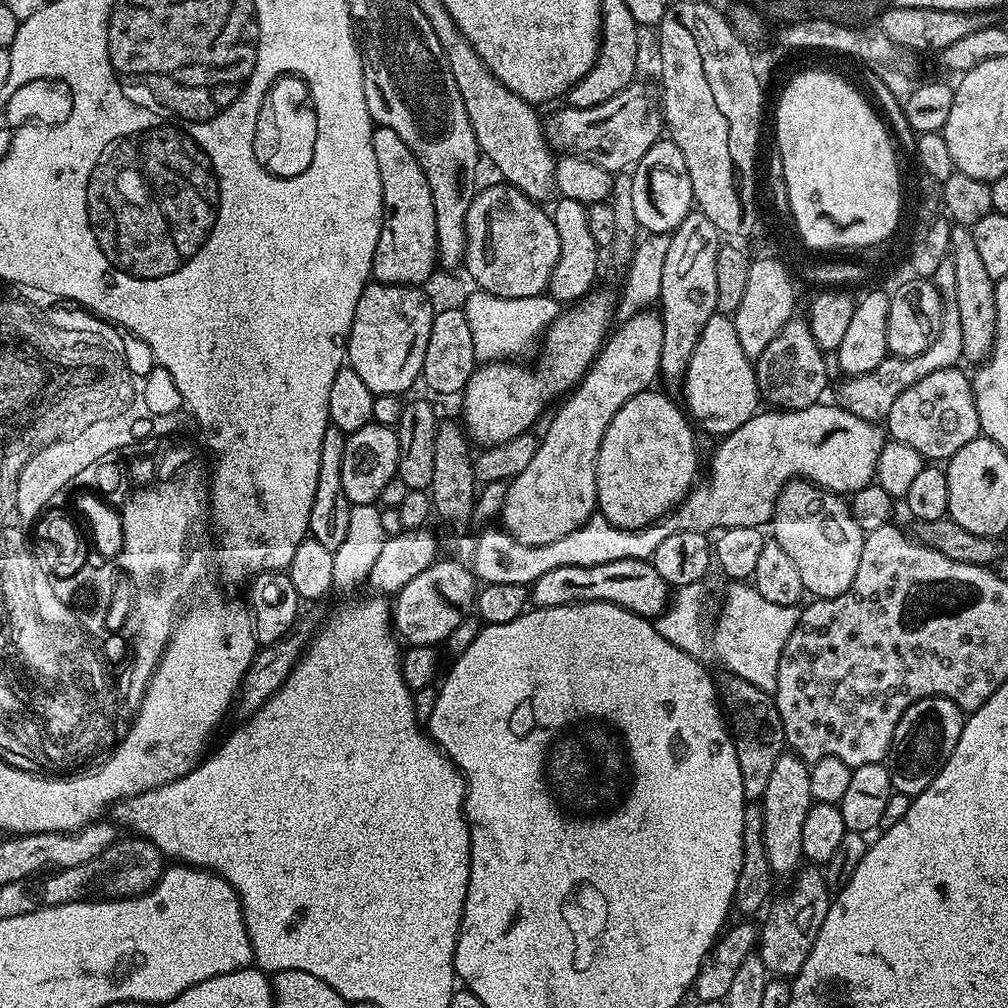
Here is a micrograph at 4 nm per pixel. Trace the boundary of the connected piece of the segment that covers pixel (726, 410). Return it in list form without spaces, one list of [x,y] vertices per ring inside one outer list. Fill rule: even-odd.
[[[712,316],[702,330],[702,338],[694,346],[690,366],[682,381],[686,412],[715,438],[730,435],[742,422],[755,416],[762,404],[762,397],[756,385],[756,369],[753,361],[742,350],[738,342],[738,330],[732,316]],[[760,404],[760,405],[759,405]]]

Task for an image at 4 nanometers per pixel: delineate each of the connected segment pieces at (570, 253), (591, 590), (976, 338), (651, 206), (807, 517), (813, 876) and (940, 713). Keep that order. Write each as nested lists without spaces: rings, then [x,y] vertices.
[[[560,196],[555,204],[556,209],[553,207],[550,215],[558,230],[560,253],[548,283],[548,292],[552,299],[560,301],[561,305],[568,306],[585,299],[593,291],[592,283],[595,282],[596,271],[600,268],[602,248],[596,244],[590,230],[589,205],[565,196]]]
[[[623,560],[622,562],[606,562],[602,566],[558,566],[558,570],[549,570],[530,585],[530,600],[537,608],[553,608],[554,606],[570,606],[577,602],[606,602],[614,606],[622,606],[639,616],[659,618],[670,603],[670,585],[664,581],[662,574],[654,570],[651,560]]]
[[[953,225],[951,230],[950,259],[954,266],[955,294],[958,299],[958,316],[961,319],[962,358],[973,364],[981,363],[991,355],[997,332],[997,281],[990,278],[971,229],[967,225]]]
[[[661,138],[646,150],[631,173],[630,191],[634,198],[634,218],[645,233],[673,233],[694,210],[690,170],[686,170],[686,158],[671,138]]]
[[[797,478],[780,494],[776,512],[772,515],[770,529],[771,539],[781,544],[794,558],[794,566],[798,566],[798,574],[802,578],[802,586],[809,597],[825,600],[842,594],[854,582],[854,574],[858,574],[858,558],[862,558],[862,546],[866,533],[854,522],[854,514],[850,514],[848,500],[843,495],[828,492],[811,484],[809,480]]]
[[[801,867],[792,882],[792,889],[767,909],[768,917],[758,928],[758,954],[772,978],[791,978],[800,973],[806,958],[810,958],[810,950],[814,950],[814,938],[818,938],[822,922],[826,922],[830,903],[830,885],[819,867]]]
[[[931,696],[914,702],[914,706],[902,714],[888,751],[886,767],[893,789],[904,796],[922,794],[926,786],[938,778],[950,754],[954,754],[954,746],[958,746],[958,738],[962,738],[965,719],[965,712],[950,698]]]

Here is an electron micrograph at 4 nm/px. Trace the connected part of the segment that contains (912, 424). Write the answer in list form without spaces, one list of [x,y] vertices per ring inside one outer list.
[[[959,367],[936,370],[934,374],[928,374],[922,382],[910,386],[910,390],[904,390],[894,406],[890,406],[886,421],[887,435],[898,442],[906,442],[906,446],[914,446],[914,450],[918,450],[918,454],[922,454],[928,462],[947,462],[951,456],[958,454],[958,450],[962,450],[962,446],[966,446],[966,442],[981,435],[972,382],[967,371],[960,371]]]

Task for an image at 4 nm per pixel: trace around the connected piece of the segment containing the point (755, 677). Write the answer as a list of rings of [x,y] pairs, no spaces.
[[[732,582],[727,586],[728,593],[712,632],[712,648],[731,675],[758,686],[763,692],[775,693],[782,650],[800,619],[801,609],[769,602],[748,582]]]

